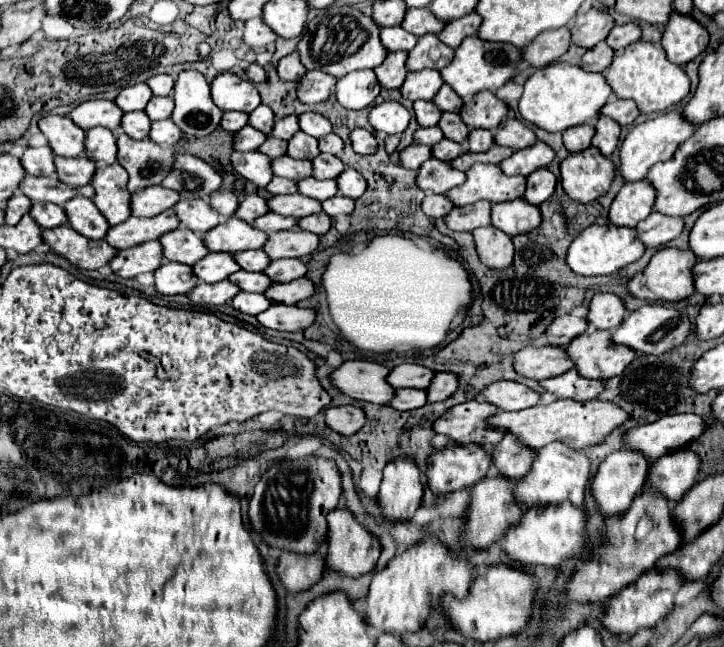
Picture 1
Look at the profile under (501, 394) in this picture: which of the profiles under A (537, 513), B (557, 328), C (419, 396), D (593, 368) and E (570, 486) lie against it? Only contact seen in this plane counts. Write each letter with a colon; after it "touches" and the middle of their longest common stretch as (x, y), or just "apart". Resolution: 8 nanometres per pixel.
A: apart
B: apart
C: apart
D: apart
E: apart

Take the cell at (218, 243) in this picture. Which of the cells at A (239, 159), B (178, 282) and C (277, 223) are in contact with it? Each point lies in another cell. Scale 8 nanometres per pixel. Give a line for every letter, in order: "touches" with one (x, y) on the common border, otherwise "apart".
A: apart
B: apart
C: touches (258, 229)

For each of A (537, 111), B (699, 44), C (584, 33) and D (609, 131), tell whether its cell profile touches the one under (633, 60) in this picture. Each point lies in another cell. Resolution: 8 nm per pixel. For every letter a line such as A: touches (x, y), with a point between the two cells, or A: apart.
A: touches (607, 83)
B: touches (668, 59)
C: apart
D: apart

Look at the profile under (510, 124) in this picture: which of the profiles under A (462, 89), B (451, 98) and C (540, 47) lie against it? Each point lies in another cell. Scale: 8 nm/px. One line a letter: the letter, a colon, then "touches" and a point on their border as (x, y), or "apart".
A: apart
B: apart
C: apart

